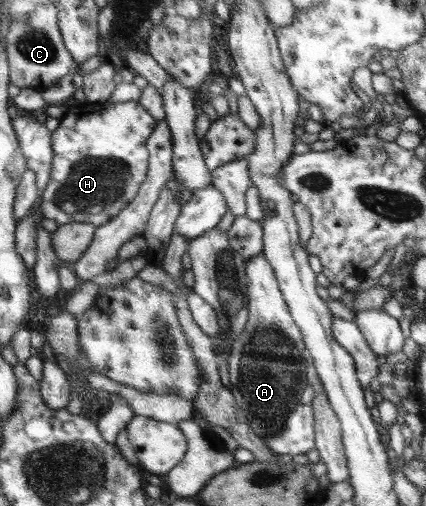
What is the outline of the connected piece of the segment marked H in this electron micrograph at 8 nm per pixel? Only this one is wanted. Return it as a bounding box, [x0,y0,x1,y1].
[40,101,157,227]

